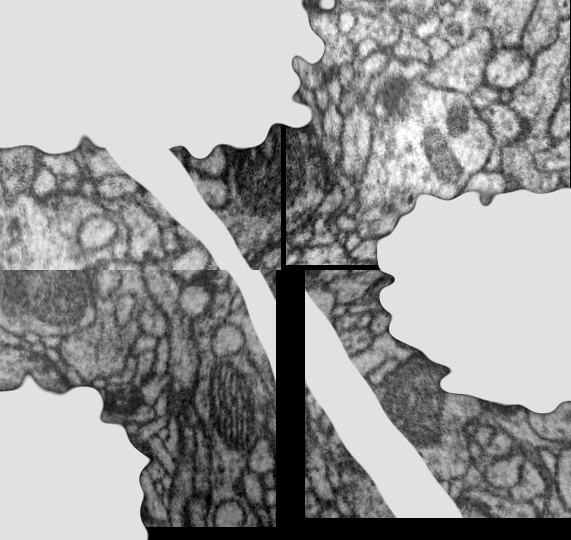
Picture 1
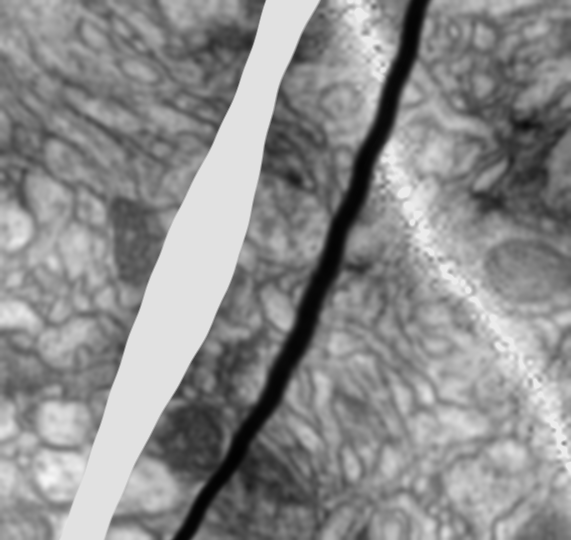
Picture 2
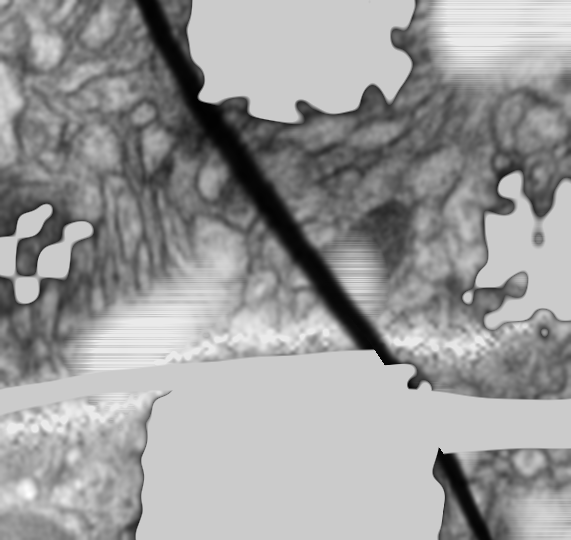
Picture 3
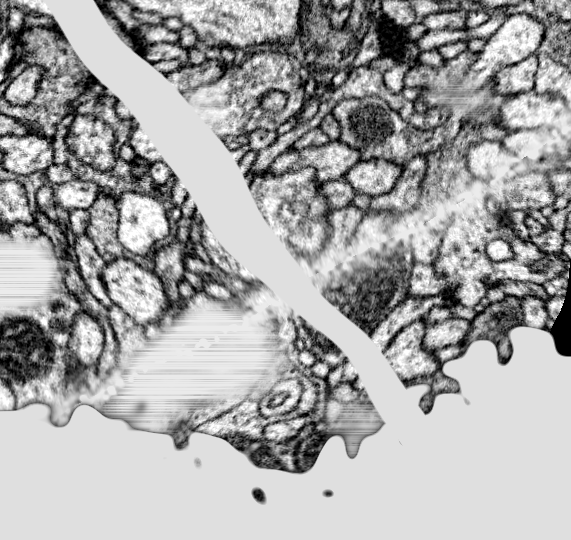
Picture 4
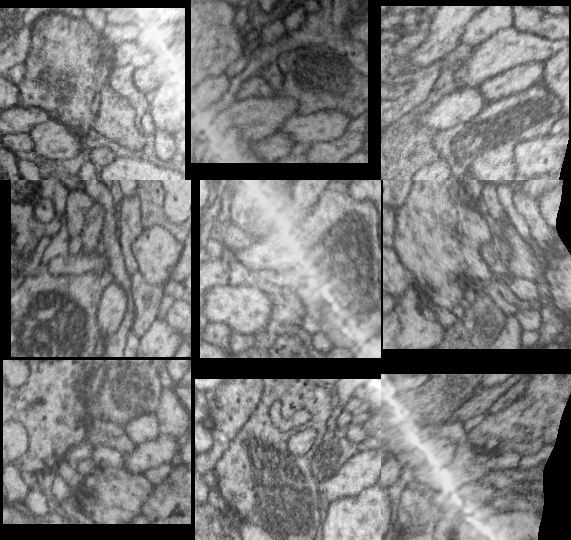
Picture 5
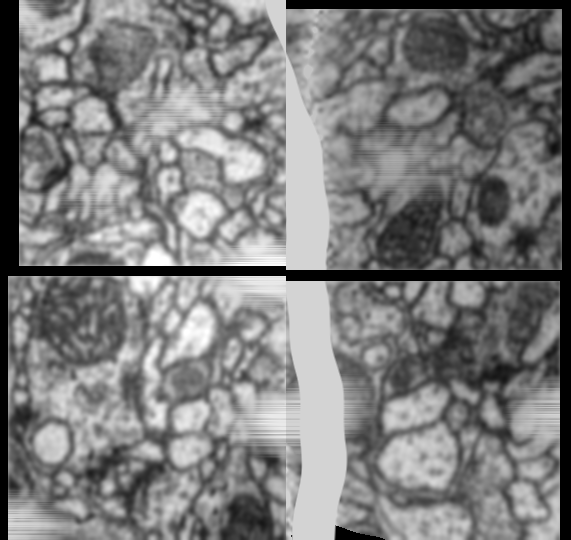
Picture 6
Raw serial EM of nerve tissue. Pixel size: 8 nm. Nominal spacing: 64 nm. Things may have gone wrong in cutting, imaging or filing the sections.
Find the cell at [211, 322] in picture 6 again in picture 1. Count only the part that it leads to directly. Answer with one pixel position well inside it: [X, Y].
[352, 289]

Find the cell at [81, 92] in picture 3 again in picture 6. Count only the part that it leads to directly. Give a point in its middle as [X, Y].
[58, 117]

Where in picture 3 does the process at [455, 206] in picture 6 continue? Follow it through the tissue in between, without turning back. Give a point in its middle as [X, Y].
[429, 215]

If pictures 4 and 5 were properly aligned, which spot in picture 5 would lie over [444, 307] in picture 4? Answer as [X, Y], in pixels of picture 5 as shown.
[425, 304]

